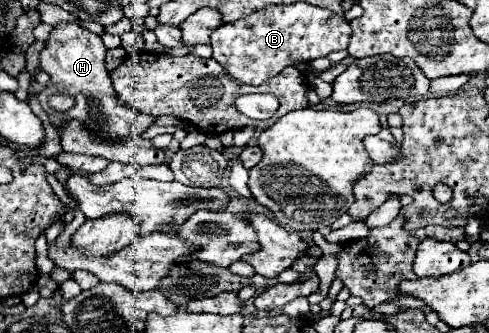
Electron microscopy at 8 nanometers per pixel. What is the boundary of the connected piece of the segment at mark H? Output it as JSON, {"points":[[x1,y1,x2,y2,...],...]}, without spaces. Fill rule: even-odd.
{"points":[[61,23,53,29,51,37,47,39,45,49,41,51,41,71,45,71,51,81,39,93,39,103,43,111,49,115,51,125,61,129,67,121,79,121,89,133,93,133,99,141,113,141,125,137,141,137,155,121,153,115,139,113,133,107,125,105,113,89,113,81,105,67,105,53,107,47,103,45,101,37,87,31,75,23],[53,93,71,93,75,97,75,107,67,113,57,113,49,107,47,97]]}

